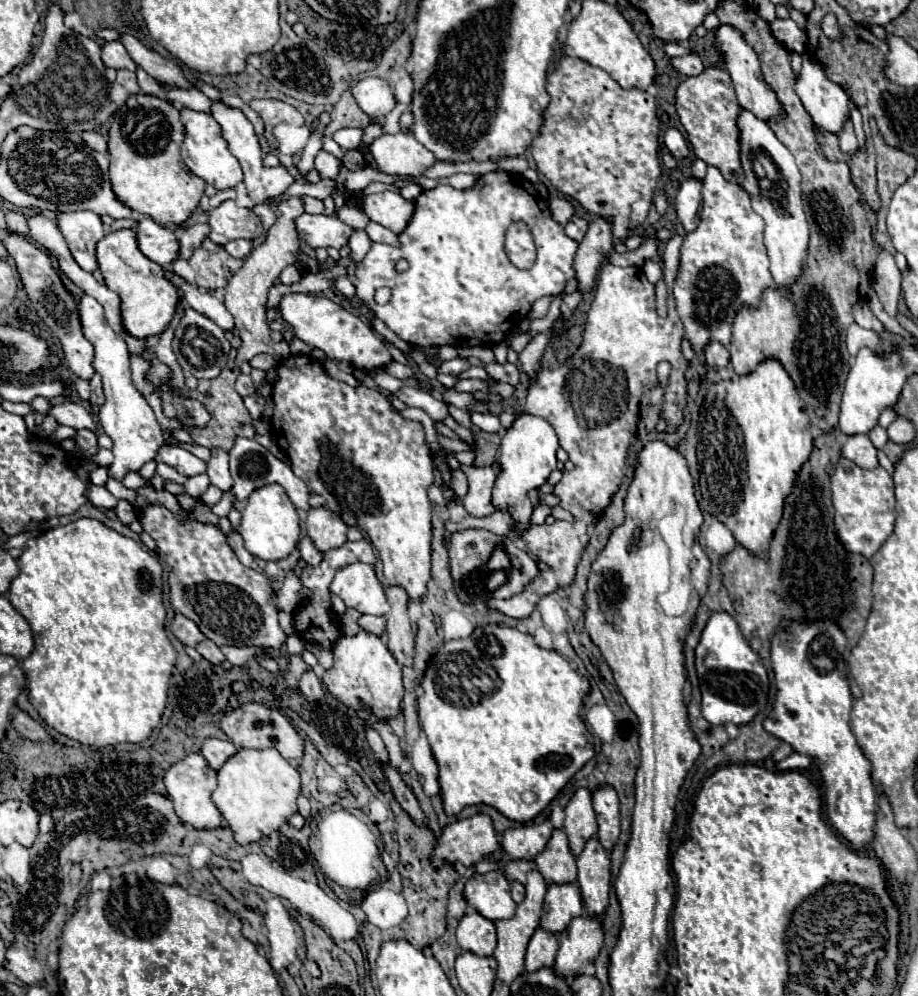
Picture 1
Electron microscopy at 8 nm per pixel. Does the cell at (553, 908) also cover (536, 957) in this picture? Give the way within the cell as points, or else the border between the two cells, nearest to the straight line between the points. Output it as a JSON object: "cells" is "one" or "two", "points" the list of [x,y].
{"cells":"two","points":[[539,927],[541,930],[544,930],[549,934],[556,934],[559,936]]}

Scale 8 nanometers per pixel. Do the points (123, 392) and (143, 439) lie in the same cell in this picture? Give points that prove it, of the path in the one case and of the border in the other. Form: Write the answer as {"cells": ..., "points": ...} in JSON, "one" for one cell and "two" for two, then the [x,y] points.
{"cells":"one","points":[[127,436],[142,440]]}

